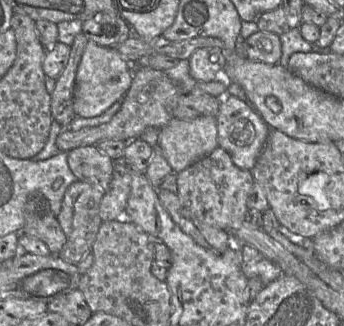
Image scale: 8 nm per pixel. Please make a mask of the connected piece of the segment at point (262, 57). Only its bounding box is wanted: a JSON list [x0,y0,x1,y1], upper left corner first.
[245,30,282,65]

